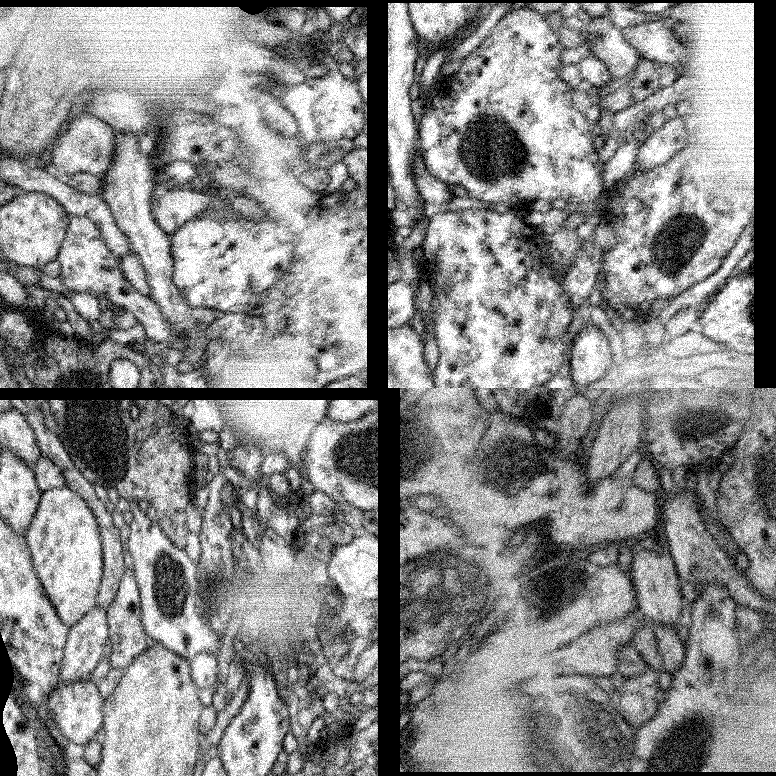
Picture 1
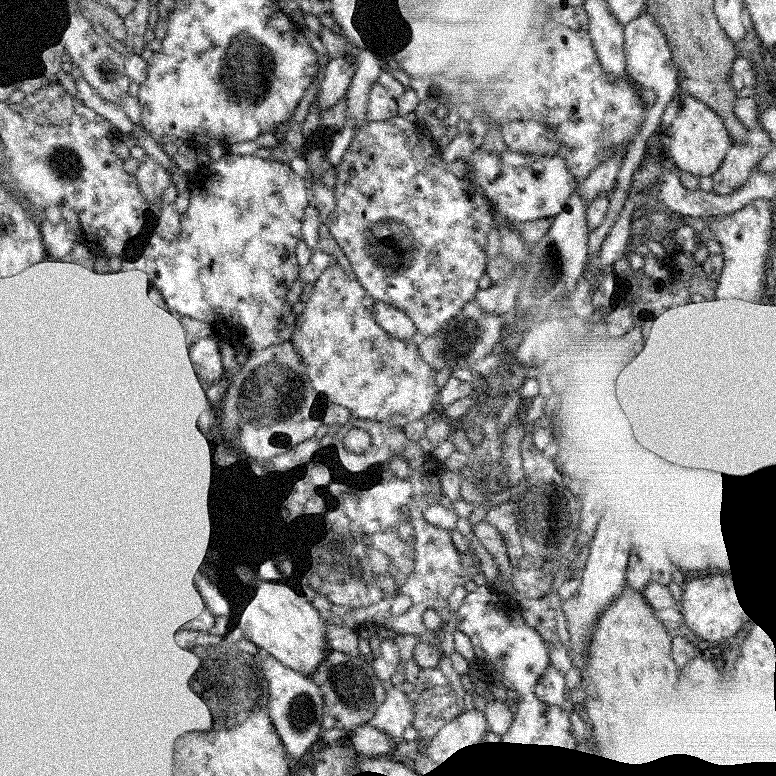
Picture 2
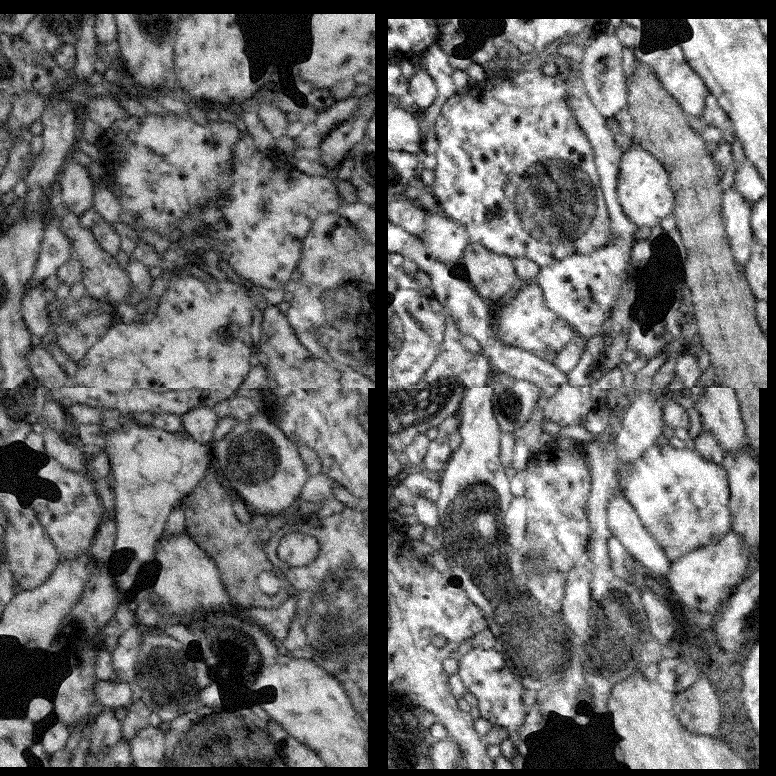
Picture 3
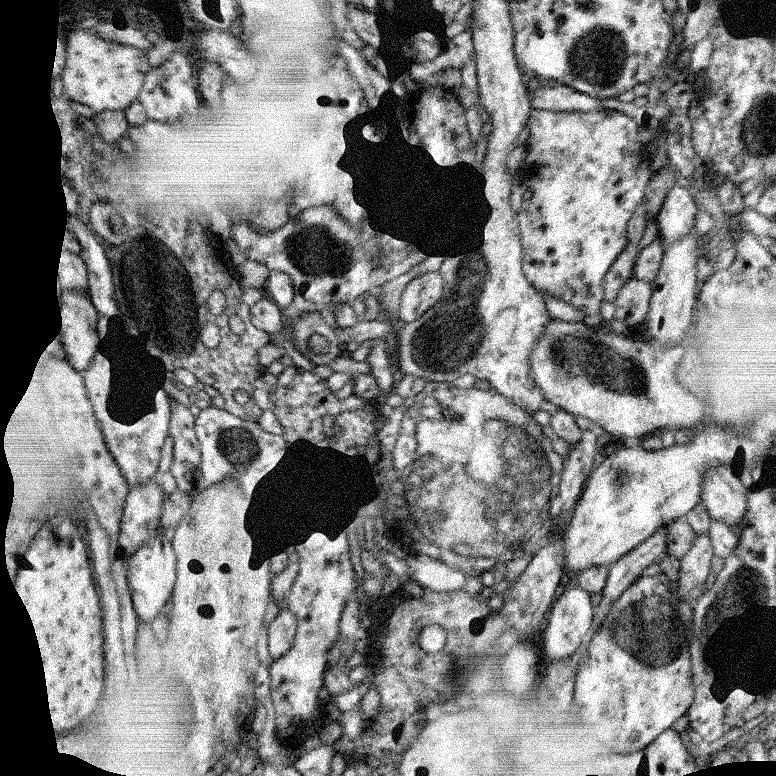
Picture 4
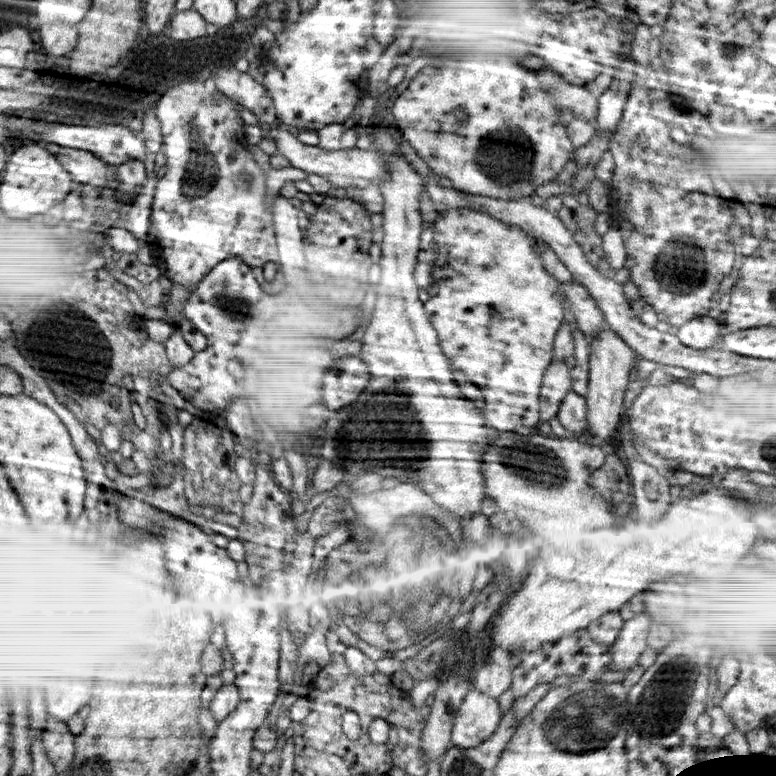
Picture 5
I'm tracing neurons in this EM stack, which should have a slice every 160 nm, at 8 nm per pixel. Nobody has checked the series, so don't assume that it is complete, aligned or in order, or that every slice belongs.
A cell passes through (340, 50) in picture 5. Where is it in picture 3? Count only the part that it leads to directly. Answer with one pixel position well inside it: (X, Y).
(397, 130)

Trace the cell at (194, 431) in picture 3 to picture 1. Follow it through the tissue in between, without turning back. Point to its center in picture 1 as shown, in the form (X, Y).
(578, 420)

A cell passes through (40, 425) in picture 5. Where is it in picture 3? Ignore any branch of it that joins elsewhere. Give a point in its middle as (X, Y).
(683, 502)

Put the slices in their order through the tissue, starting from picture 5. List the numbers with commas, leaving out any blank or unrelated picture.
5, 4, 1, 2, 3

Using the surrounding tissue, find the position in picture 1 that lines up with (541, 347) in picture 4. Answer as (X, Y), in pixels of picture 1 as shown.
(498, 468)

